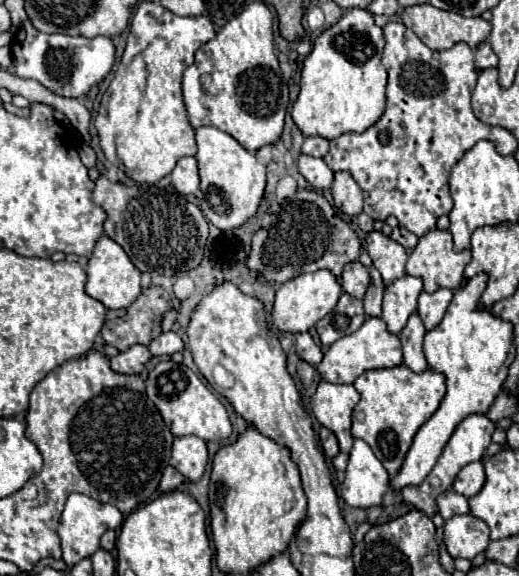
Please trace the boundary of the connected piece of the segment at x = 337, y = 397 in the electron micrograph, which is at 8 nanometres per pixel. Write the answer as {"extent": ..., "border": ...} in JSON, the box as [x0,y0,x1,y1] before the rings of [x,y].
{"extent":[312,380,360,454],"border":[[[326,380],[318,384],[316,394],[312,396],[312,412],[316,420],[336,434],[340,452],[344,454],[350,452],[354,442],[350,434],[350,416],[358,400],[360,394],[352,384],[332,384]]]}

